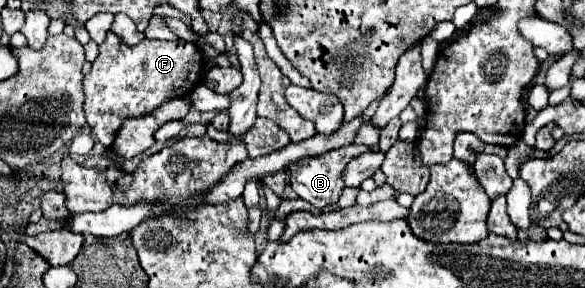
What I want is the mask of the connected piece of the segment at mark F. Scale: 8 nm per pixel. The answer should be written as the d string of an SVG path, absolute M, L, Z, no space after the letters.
M107 32L105 42L99 46L99 56L91 64L91 72L83 80L85 90L85 118L93 136L109 148L123 120L143 116L157 108L157 104L181 96L187 86L203 80L203 56L195 44L183 40L147 40L137 46L125 46L115 34Z

